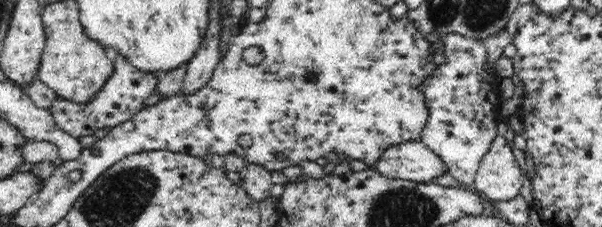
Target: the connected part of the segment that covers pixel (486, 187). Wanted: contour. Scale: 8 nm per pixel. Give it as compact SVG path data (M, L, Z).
M497 136L479 163L472 189L485 194L492 202L506 202L519 196L522 182L521 167L513 155L510 137Z

